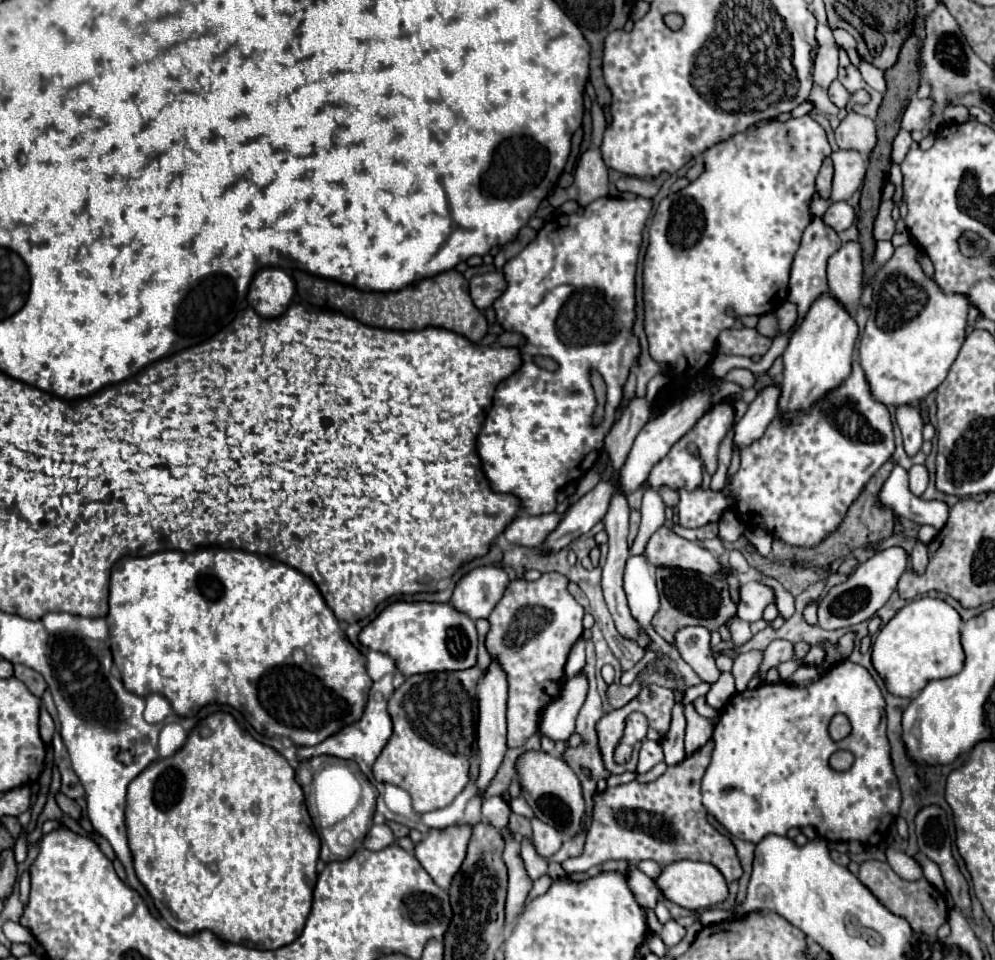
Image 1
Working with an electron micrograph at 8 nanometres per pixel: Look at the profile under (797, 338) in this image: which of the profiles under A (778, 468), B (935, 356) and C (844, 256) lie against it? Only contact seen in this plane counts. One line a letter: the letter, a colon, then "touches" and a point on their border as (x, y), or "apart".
A: touches (825, 394)
B: touches (856, 344)
C: touches (840, 302)

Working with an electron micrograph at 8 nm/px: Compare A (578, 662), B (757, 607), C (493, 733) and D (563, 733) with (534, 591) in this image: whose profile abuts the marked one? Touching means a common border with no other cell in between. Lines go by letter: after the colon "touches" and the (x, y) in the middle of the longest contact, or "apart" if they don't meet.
A: touches (569, 654)
B: apart
C: touches (506, 699)
D: touches (554, 698)

